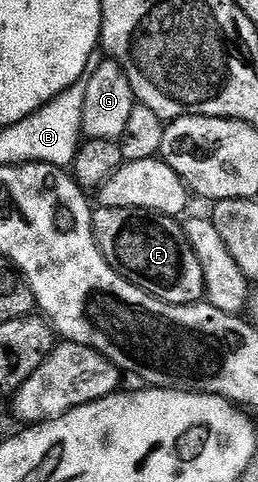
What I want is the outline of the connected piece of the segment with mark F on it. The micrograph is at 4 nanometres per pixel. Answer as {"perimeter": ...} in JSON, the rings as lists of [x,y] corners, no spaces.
{"perimeter":[[[100,206],[92,213],[92,228],[102,254],[134,286],[167,304],[193,303],[196,292],[206,291],[202,262],[177,217],[134,207]]]}

